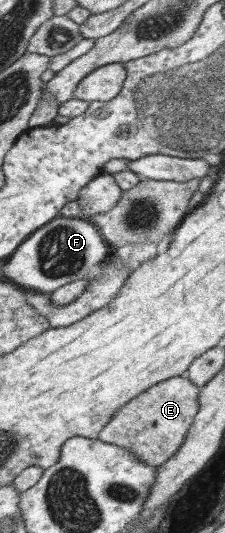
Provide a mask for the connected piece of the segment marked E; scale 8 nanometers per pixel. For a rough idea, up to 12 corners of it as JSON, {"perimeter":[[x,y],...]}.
{"perimeter":[[184,375],[118,408],[97,440],[157,467],[198,411]]}

